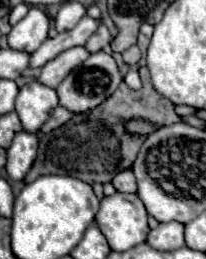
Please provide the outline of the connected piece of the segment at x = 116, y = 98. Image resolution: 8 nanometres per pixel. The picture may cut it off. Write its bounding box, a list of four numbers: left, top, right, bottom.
[25,66,181,184]

